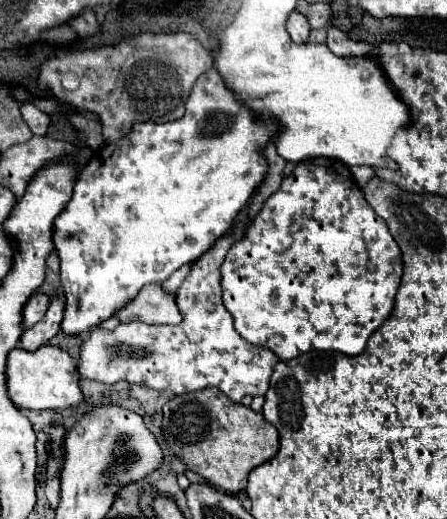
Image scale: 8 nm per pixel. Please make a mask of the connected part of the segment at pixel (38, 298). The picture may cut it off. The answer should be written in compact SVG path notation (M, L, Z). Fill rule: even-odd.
M36 292L36 294L28 300L28 304L24 306L24 326L28 328L28 326L38 324L38 322L44 318L48 306L50 306L50 296L46 296L46 294L42 294L42 292Z

